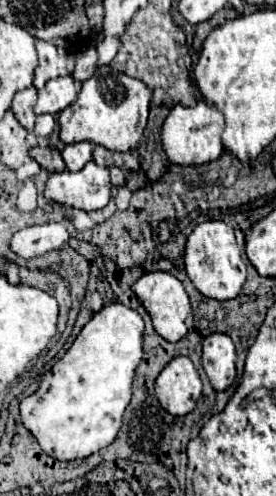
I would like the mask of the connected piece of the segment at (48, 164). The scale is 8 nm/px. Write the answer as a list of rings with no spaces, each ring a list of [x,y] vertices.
[[[37,145],[29,151],[29,155],[43,167],[47,169],[49,173],[61,173],[65,171],[65,163],[61,159],[61,153],[55,149],[55,147],[49,147],[49,145]]]

